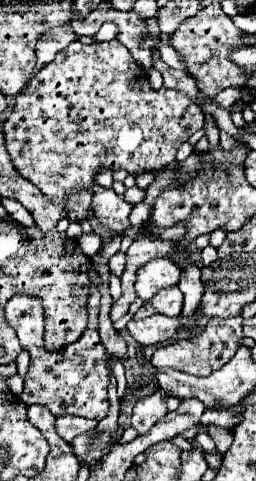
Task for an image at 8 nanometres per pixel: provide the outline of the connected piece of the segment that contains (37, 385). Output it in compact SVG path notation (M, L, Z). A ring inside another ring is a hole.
M91 268L91 298L89 298L89 330L77 342L69 344L59 352L47 352L39 346L25 346L31 354L31 366L25 376L25 392L21 400L25 404L41 404L49 408L55 416L83 416L103 420L109 410L107 386L109 386L109 370L105 354L105 346L99 340L97 332L97 314L99 314L99 288L95 288L95 270Z

